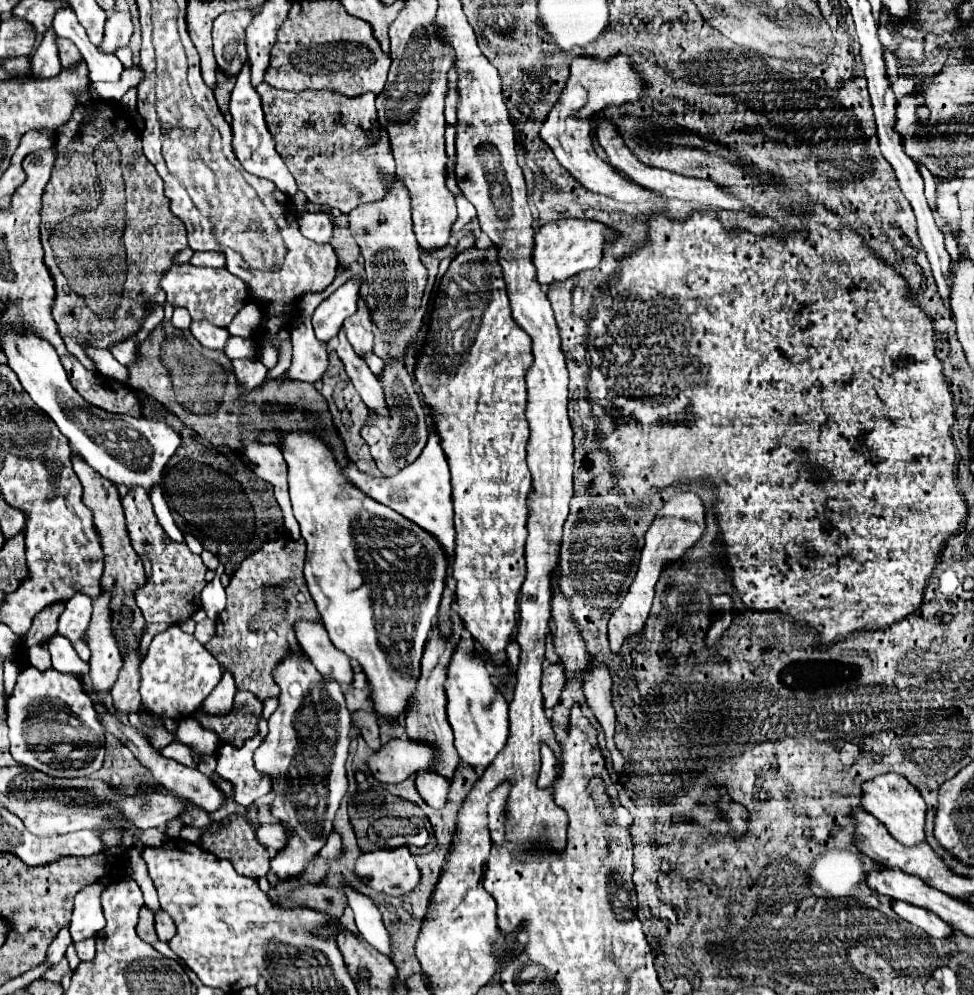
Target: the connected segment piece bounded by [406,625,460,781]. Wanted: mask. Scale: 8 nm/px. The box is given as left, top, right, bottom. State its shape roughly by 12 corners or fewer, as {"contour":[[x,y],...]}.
{"contour":[[434,625],[422,657],[408,739],[436,749],[430,769],[452,781],[460,765],[444,717],[444,665],[452,641]]}

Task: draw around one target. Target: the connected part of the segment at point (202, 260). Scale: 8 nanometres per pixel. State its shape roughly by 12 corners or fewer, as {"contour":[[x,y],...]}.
{"contour":[[218,251],[194,253],[194,267],[224,267]]}

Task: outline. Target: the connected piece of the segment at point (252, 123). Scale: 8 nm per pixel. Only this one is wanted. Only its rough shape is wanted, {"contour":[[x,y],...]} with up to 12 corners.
{"contour":[[250,67],[230,97],[232,149],[242,167],[288,197],[296,181],[274,149]]}

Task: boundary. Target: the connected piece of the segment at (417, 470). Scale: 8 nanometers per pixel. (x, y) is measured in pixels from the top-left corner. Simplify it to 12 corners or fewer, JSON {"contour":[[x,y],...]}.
{"contour":[[432,431],[392,477],[344,475],[374,501],[436,537],[454,557],[448,461]]}

